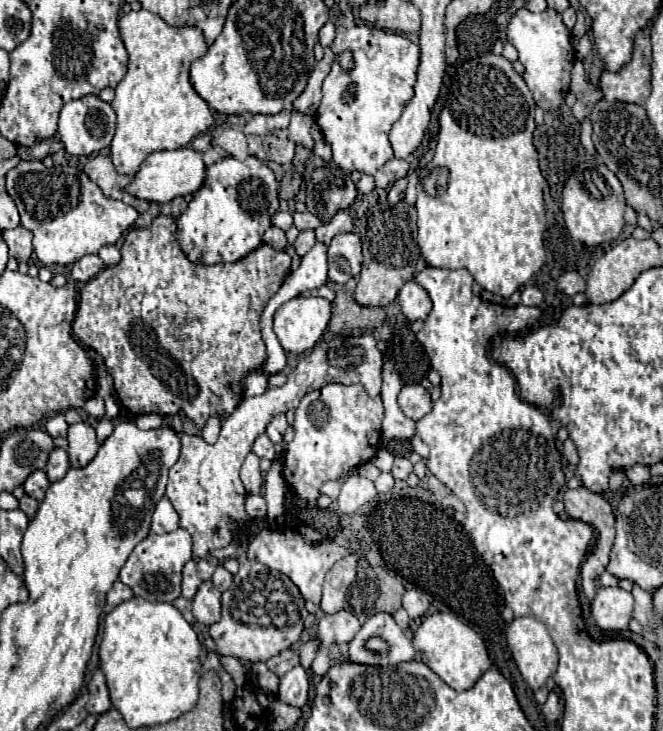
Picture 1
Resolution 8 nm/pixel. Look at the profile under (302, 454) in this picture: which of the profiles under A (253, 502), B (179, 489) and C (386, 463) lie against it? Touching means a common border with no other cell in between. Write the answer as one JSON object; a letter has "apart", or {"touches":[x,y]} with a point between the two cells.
{"A":"apart","B":{"touches":[342,384]},"C":{"touches":[375,452]}}

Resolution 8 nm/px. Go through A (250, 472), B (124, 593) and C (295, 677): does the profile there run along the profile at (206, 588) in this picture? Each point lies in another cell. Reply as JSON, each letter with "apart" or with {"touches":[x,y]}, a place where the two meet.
{"A":"apart","B":"apart","C":"apart"}

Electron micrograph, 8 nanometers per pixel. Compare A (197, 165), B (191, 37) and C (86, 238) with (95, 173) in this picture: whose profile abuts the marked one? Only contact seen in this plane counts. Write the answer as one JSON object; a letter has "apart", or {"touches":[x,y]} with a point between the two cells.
{"A":{"touches":[132,195]},"B":{"touches":[116,169]},"C":{"touches":[106,195]}}

